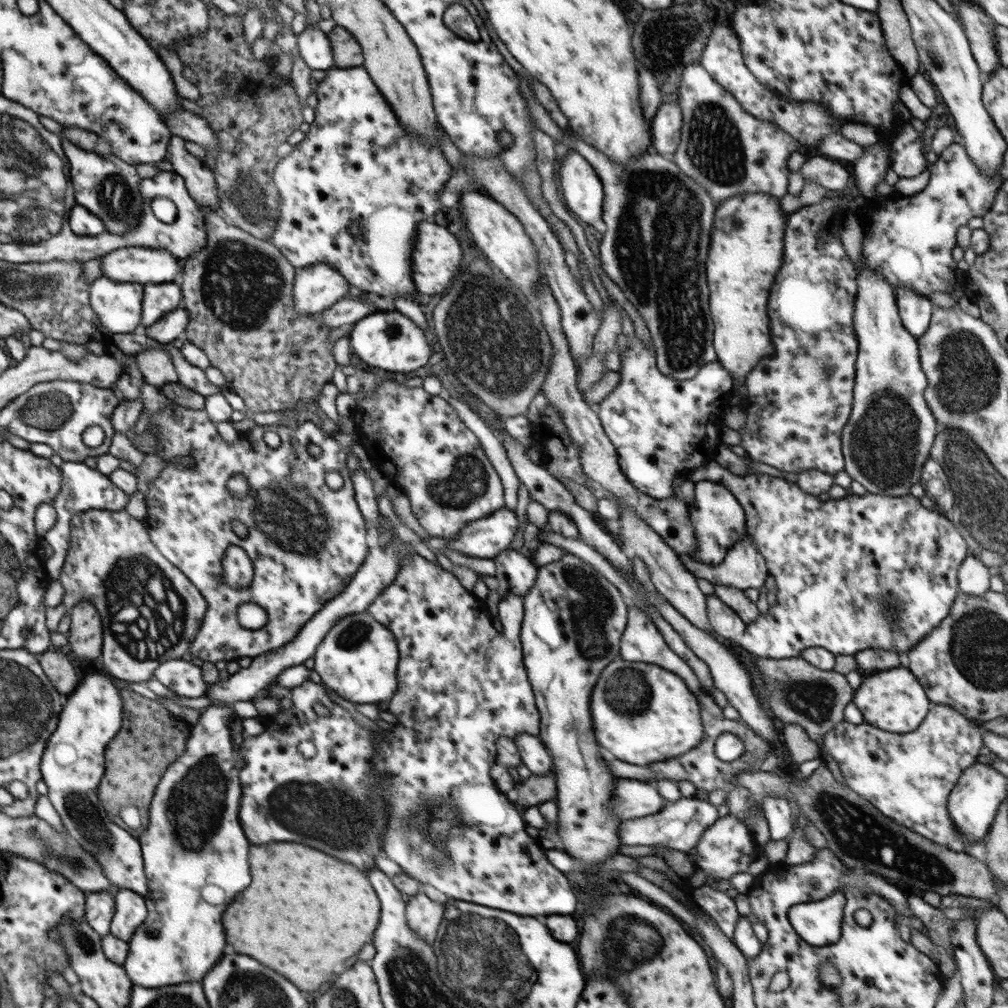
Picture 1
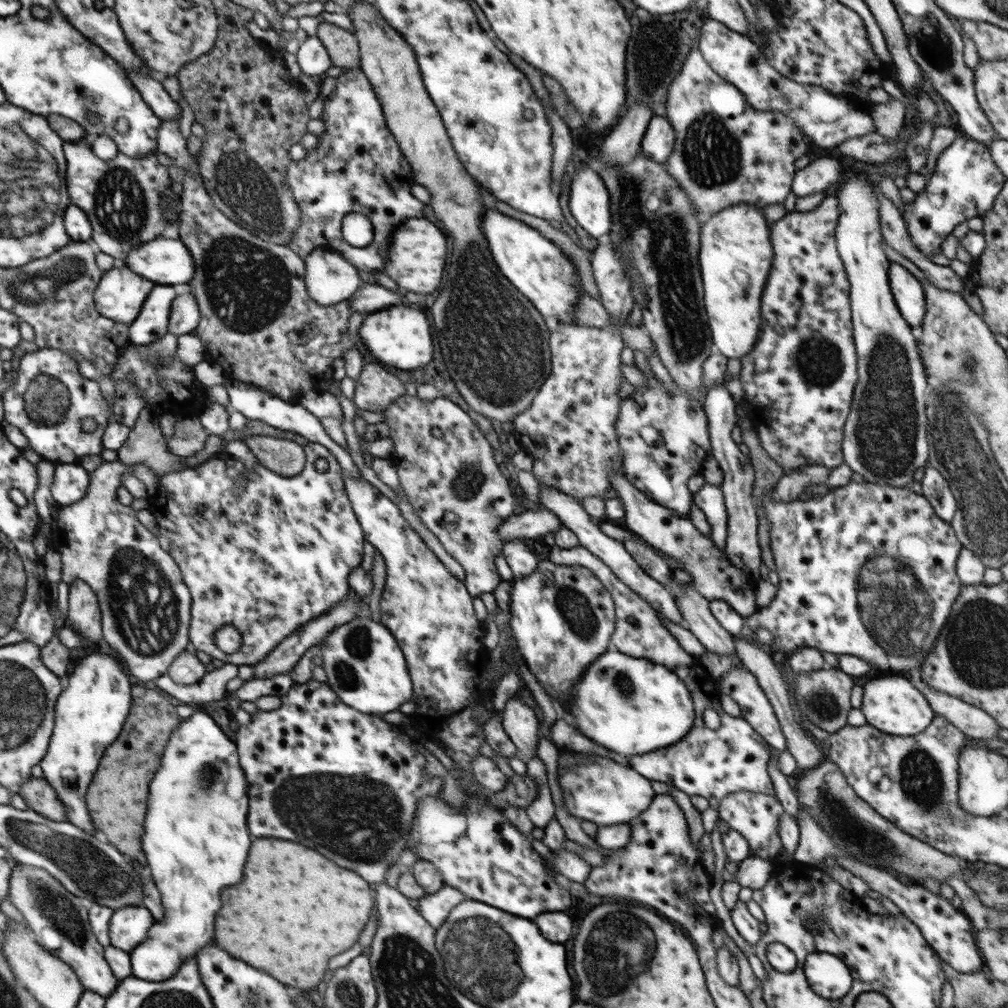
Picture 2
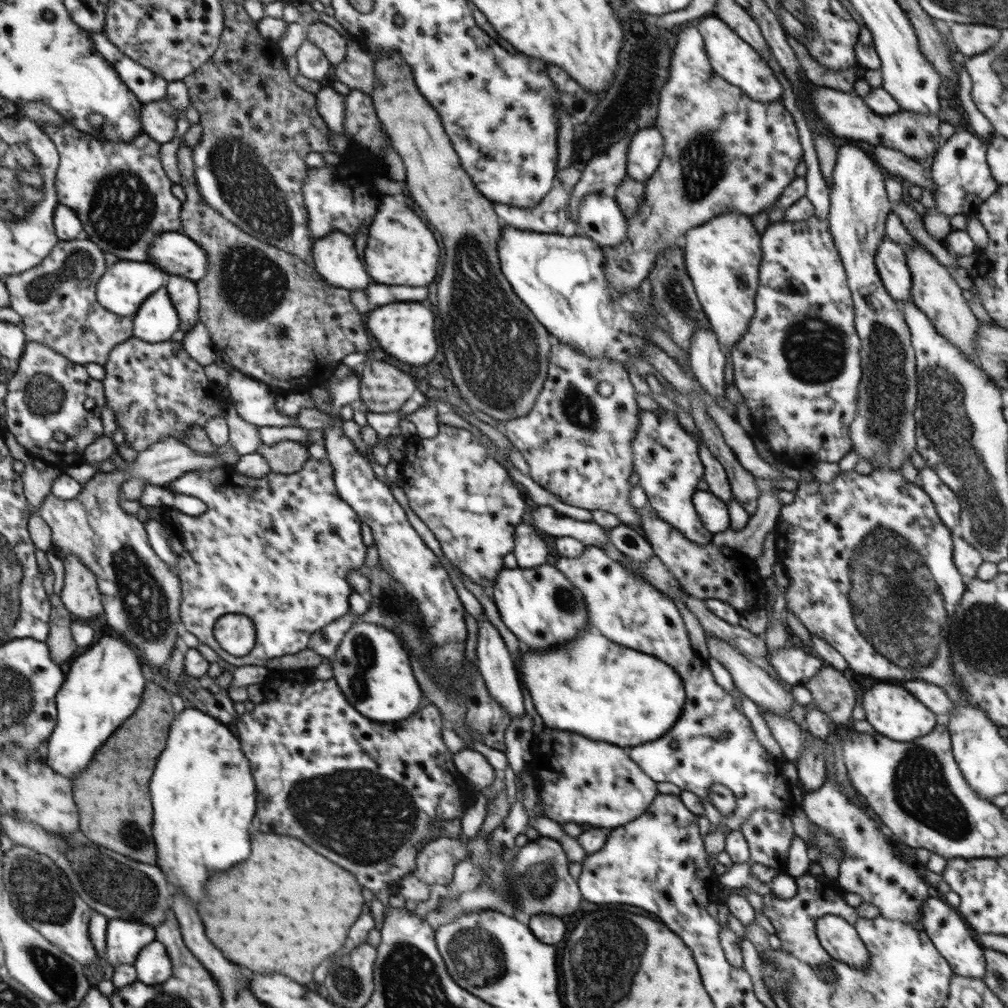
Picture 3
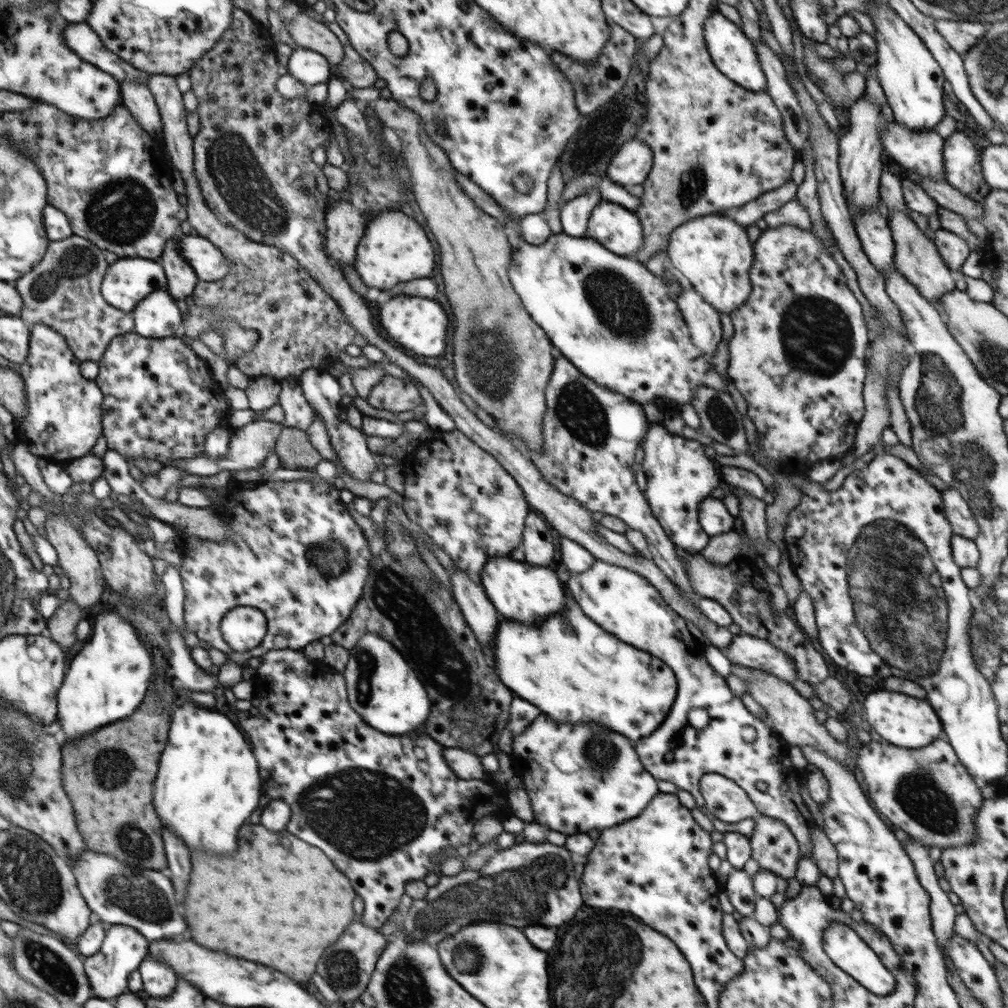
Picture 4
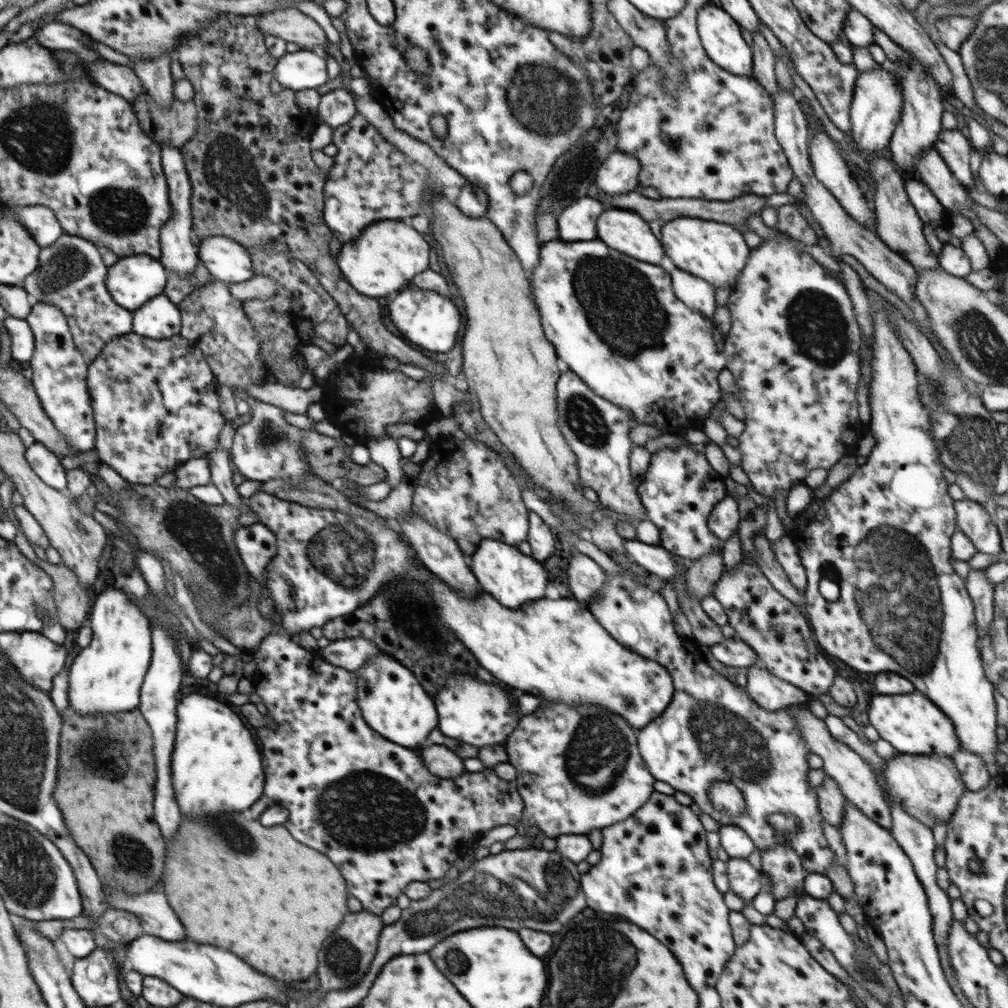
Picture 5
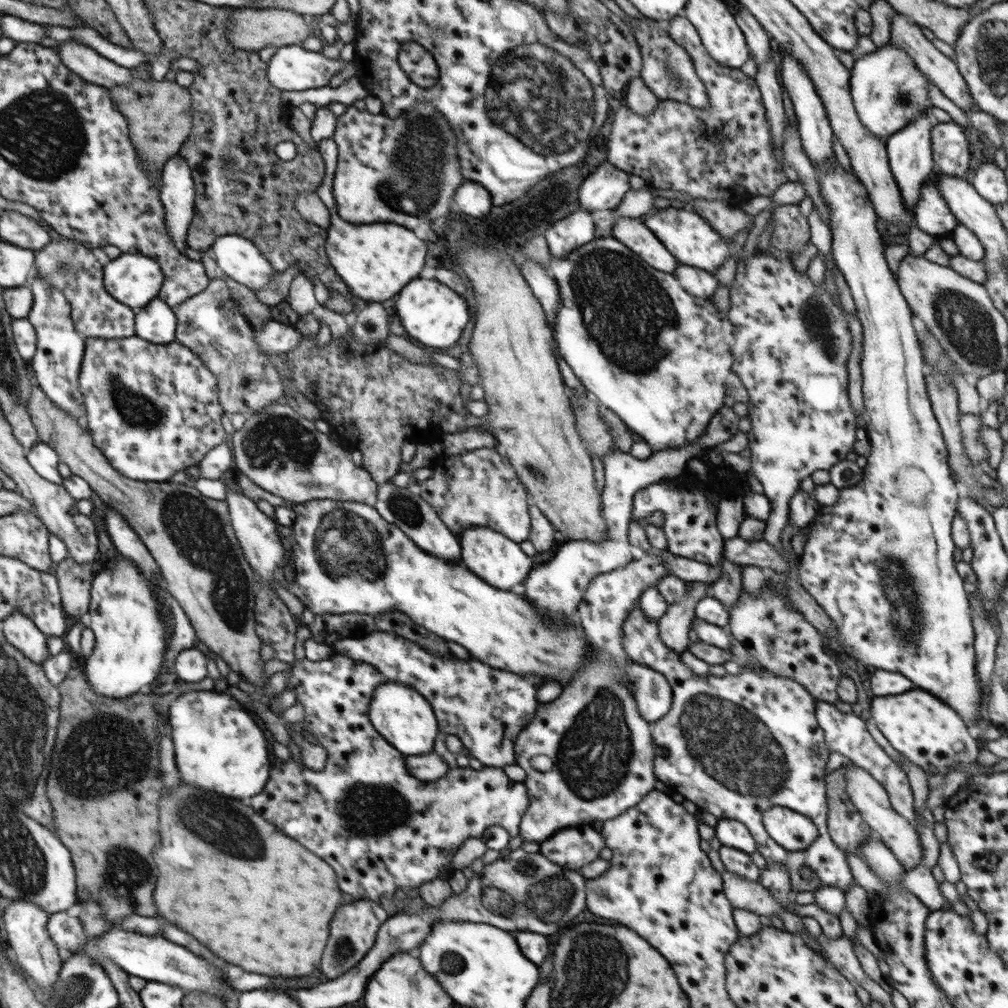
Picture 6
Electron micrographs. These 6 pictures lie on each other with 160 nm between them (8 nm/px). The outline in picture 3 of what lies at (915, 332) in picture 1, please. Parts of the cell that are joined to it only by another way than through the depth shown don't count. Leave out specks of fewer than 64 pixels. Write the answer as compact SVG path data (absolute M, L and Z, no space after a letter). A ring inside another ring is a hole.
M888 237L882 239L874 257L882 286L897 302L911 300L912 278L906 261L906 250Z

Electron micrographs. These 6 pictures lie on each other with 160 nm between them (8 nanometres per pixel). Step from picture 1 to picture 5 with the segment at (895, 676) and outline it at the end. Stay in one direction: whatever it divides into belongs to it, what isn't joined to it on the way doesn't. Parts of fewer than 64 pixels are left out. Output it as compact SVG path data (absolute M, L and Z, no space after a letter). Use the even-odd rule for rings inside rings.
M894 694L873 696L868 700L868 719L880 739L889 742L898 753L911 755L942 755L951 758L952 753L962 749L954 724L938 706L934 706L924 694Z

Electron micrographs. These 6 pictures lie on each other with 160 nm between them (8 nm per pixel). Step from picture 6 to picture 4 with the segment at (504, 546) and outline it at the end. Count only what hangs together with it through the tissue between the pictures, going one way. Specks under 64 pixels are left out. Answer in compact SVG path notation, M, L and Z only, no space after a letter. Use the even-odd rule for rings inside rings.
M511 555L491 556L483 566L477 581L485 588L489 601L497 608L500 616L506 620L523 622L524 624L540 624L549 616L561 612L570 603L565 598L562 585L550 567L516 561Z

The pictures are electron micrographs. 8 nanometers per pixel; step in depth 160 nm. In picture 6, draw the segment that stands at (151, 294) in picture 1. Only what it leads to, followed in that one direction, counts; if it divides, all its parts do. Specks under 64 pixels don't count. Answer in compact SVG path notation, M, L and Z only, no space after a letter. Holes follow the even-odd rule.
M160 298L136 312L136 335L151 343L174 342L176 329L177 318L173 307L169 307Z

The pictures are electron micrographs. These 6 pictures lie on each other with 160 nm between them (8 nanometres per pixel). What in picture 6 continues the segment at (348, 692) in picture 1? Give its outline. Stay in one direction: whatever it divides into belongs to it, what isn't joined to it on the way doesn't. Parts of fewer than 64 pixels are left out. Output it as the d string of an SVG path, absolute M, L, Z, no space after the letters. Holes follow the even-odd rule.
M387 680L376 686L370 701L369 716L374 729L404 756L418 756L432 752L435 738L440 735L436 716L428 700L408 683Z

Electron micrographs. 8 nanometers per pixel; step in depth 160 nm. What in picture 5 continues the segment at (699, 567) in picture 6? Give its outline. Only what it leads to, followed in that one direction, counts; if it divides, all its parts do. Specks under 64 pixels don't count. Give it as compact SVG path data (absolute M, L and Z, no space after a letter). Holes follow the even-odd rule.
M624 539L623 544L633 561L649 573L663 580L669 580L677 573L675 560L664 547L647 545L638 539Z

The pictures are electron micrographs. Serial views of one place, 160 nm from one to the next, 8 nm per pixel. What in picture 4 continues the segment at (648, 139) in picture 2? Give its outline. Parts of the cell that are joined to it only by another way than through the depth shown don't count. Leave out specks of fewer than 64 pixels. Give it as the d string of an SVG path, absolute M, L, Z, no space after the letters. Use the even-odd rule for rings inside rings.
M632 139L625 142L605 165L612 182L624 187L643 184L653 165L653 152L642 140Z

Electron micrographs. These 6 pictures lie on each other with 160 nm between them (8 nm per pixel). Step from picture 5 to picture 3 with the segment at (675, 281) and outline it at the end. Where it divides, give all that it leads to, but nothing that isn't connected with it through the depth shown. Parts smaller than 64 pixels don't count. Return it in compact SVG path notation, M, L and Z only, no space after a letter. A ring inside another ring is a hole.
M707 321L705 328L699 328L694 333L688 356L690 358L691 370L695 374L694 378L714 398L725 396L724 366L726 366L726 358L722 351L723 349L719 345L714 331Z

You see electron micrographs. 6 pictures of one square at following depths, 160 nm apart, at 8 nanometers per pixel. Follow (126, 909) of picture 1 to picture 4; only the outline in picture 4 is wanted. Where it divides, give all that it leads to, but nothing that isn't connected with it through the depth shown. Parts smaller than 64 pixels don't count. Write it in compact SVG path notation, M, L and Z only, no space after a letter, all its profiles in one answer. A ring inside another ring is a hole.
M115 924L105 932L105 940L101 950L95 955L87 957L84 962L84 972L89 978L92 995L98 998L112 1000L114 996L120 996L124 990L128 990L128 980L145 957L149 954L150 941L138 930L131 926Z

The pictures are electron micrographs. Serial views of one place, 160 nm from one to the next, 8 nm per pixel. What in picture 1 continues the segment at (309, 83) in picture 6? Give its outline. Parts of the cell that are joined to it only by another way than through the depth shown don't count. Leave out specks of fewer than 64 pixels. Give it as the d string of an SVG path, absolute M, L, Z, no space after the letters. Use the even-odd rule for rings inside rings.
M308 25L297 35L300 56L312 70L328 70L335 66L329 36L316 25Z

